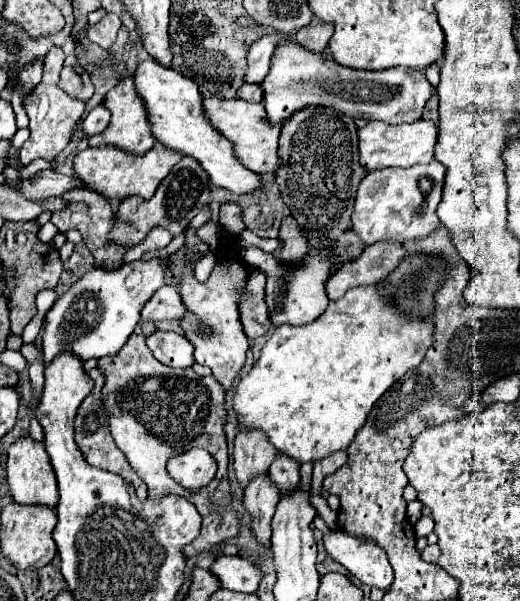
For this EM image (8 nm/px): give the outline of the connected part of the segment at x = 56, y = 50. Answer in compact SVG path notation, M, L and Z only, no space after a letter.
M52 46L51 50L47 52L45 56L45 64L43 64L43 80L41 84L35 88L35 92L31 96L25 98L25 110L27 110L27 116L29 116L29 130L31 130L31 136L29 140L23 144L21 148L21 162L27 166L29 162L37 160L37 158L43 158L43 160L53 160L65 146L67 142L71 140L75 128L77 128L77 122L81 120L83 116L83 110L85 110L85 104L67 96L63 90L57 88L57 82L59 82L59 72L63 68L63 50L58 46Z

